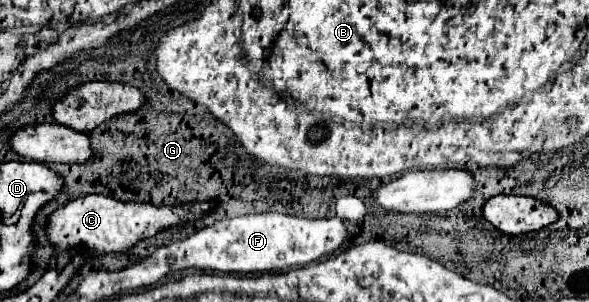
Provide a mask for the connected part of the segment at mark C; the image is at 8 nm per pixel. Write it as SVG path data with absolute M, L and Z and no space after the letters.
M85 195L69 201L67 205L55 209L47 217L47 239L51 241L55 251L65 251L73 247L87 247L89 251L113 253L127 251L139 239L153 237L157 231L171 227L185 219L195 219L213 209L213 203L193 203L189 207L153 207L149 203L117 203L105 195Z

